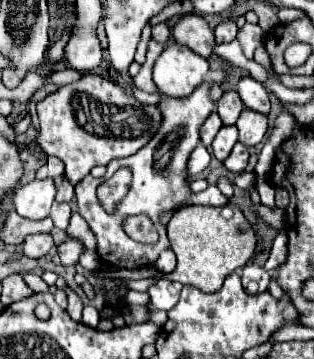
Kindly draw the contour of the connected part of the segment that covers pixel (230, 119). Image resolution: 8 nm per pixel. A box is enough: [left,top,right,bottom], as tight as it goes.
[216,90,244,124]

